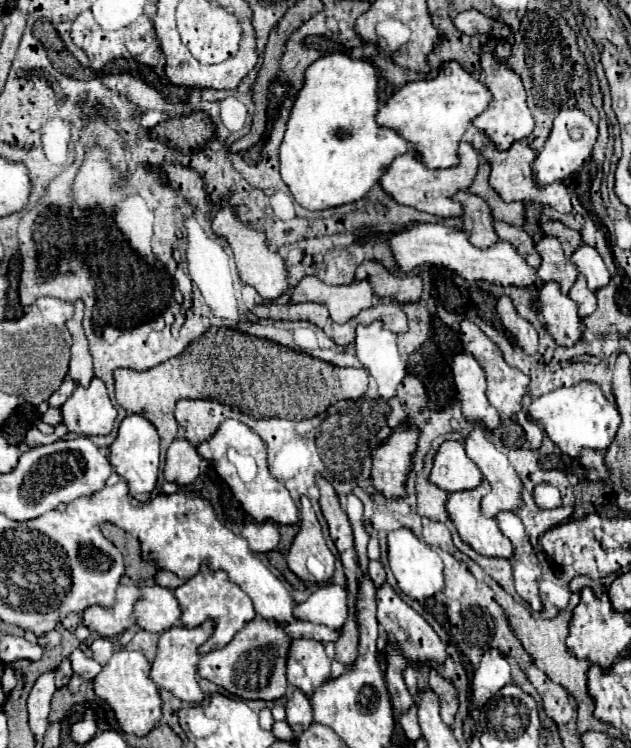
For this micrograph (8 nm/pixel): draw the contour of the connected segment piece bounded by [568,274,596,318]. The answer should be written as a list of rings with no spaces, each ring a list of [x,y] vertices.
[[[582,274],[578,276],[576,284],[570,288],[568,296],[578,304],[578,314],[580,314],[582,318],[590,316],[590,314],[596,310],[596,294],[586,286],[586,280],[584,280]]]

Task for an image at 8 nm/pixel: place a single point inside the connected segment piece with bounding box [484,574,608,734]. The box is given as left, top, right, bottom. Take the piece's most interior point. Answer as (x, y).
(545, 640)

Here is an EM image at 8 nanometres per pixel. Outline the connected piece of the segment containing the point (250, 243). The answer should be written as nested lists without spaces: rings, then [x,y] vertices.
[[[224,206],[224,208],[216,214],[216,218],[214,218],[214,222],[212,222],[212,230],[214,230],[218,236],[226,238],[228,244],[232,246],[234,258],[236,258],[236,266],[238,266],[238,274],[240,274],[240,278],[242,278],[244,284],[254,286],[254,288],[258,290],[258,294],[260,294],[262,298],[266,298],[266,300],[274,300],[274,298],[278,298],[280,294],[284,294],[284,292],[288,290],[290,280],[288,280],[286,262],[284,262],[284,258],[282,258],[278,252],[274,252],[274,250],[268,248],[266,232],[264,232],[264,230],[252,228],[250,224],[242,222],[242,220],[236,216],[234,208],[230,208],[230,206]]]

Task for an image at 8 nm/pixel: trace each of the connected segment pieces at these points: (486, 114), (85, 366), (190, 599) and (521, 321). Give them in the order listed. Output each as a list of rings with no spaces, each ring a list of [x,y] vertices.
[[[490,38],[486,42],[482,54],[480,54],[480,64],[482,64],[482,72],[484,72],[484,84],[488,86],[488,90],[492,92],[494,98],[492,98],[490,106],[480,116],[476,116],[476,120],[472,120],[472,124],[476,124],[476,128],[486,132],[494,140],[496,148],[508,150],[516,140],[522,140],[522,138],[532,134],[534,118],[532,118],[530,108],[526,104],[526,88],[522,84],[522,78],[514,70],[510,70],[504,62],[494,58],[496,46],[498,46],[498,40]]]
[[[84,300],[74,302],[76,312],[72,320],[68,320],[68,330],[72,332],[72,358],[70,358],[70,370],[68,376],[76,380],[78,384],[90,384],[94,372],[92,372],[92,354],[88,348],[88,338],[82,328],[82,318],[84,318]]]
[[[202,562],[198,574],[194,578],[190,578],[188,582],[184,582],[182,586],[178,586],[174,590],[174,596],[180,602],[180,608],[182,608],[182,624],[186,628],[196,628],[202,622],[206,622],[208,618],[212,618],[216,622],[214,634],[200,648],[202,654],[208,654],[212,650],[218,650],[218,648],[226,646],[236,636],[236,632],[240,632],[256,616],[256,612],[252,608],[252,600],[240,590],[240,586],[232,584],[228,580],[228,574],[226,572],[212,572],[208,568],[208,562]]]
[[[500,296],[498,304],[496,304],[496,310],[500,314],[500,320],[502,320],[504,328],[516,338],[518,346],[526,354],[536,354],[538,352],[538,332],[526,318],[522,318],[516,312],[512,300],[508,296]]]

